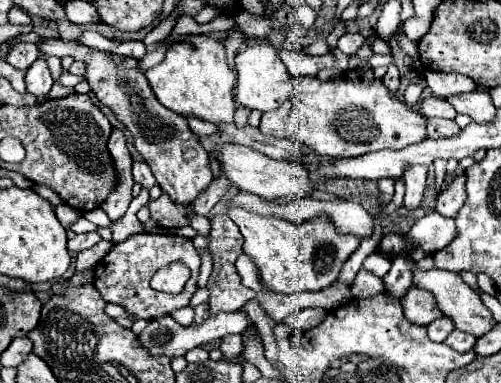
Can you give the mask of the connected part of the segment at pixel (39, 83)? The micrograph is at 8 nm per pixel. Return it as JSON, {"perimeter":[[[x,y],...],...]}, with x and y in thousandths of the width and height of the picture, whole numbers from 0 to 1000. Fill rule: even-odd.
{"perimeter":[[[72,154],[68,170],[52,185],[52,232],[64,248],[96,248],[104,227],[104,201],[96,164],[88,154]]]}

